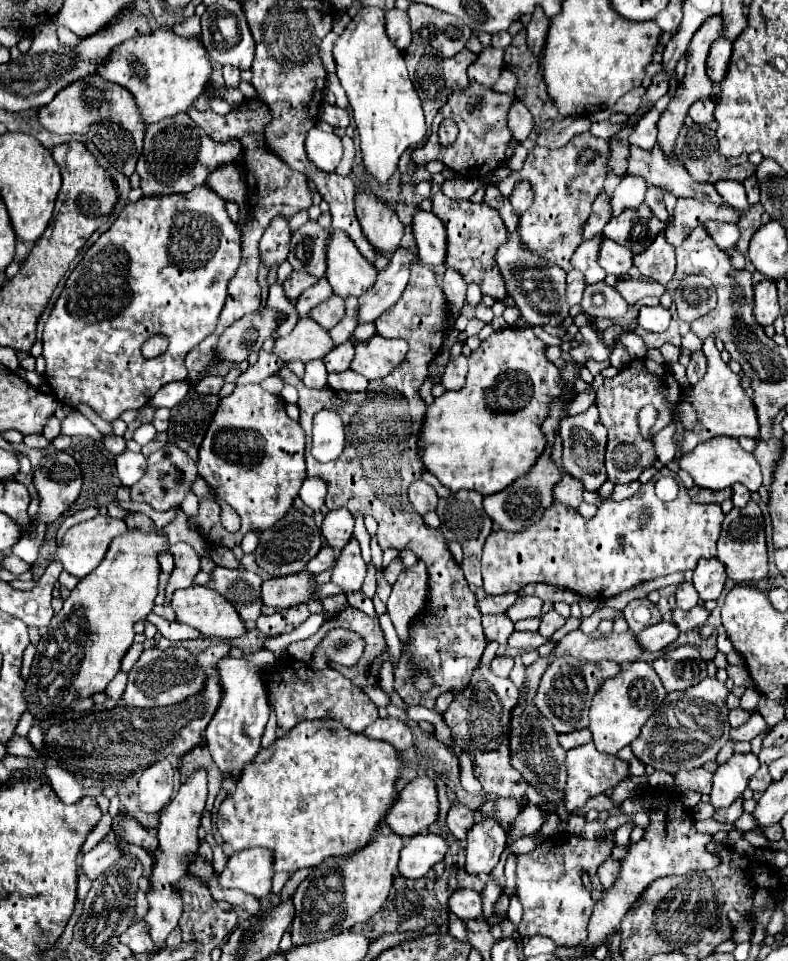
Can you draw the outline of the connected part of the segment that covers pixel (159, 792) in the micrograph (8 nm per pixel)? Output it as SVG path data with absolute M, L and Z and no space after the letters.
M170 760L156 762L146 768L140 778L140 808L144 812L160 812L172 796L174 766Z

